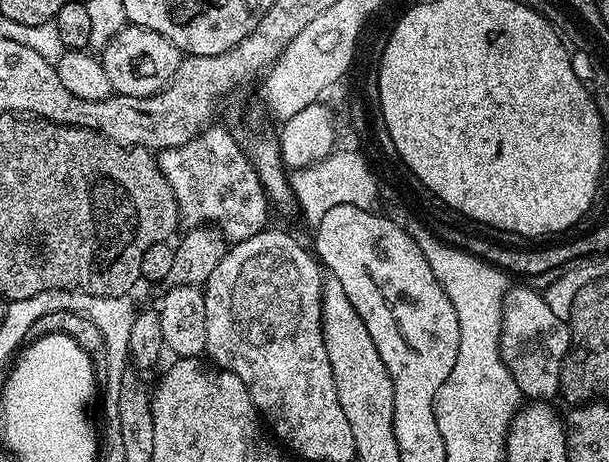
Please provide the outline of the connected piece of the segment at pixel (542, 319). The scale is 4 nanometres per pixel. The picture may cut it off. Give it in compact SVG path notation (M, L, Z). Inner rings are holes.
M510 285L501 309L501 358L526 399L549 400L560 391L563 364L570 349L571 331L551 312L544 293L536 294L529 286Z

